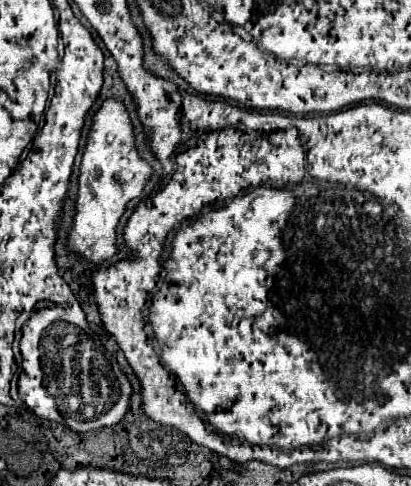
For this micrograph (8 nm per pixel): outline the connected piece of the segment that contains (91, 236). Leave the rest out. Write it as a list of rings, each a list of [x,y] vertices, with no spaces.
[[[106,100],[94,116],[94,124],[90,128],[88,144],[82,156],[76,216],[68,234],[70,248],[94,264],[114,256],[116,224],[124,212],[124,206],[130,198],[136,198],[142,192],[146,180],[152,176],[152,168],[138,156],[132,142],[134,134],[126,108],[116,100]]]

